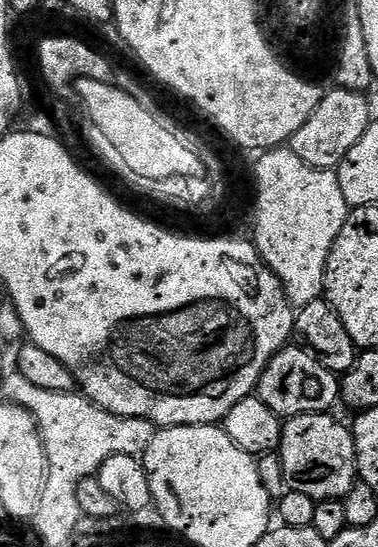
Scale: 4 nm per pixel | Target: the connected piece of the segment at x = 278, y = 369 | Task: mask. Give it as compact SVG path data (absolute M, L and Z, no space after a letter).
M287 346L281 348L266 364L258 377L256 395L264 406L268 406L268 410L280 418L321 412L330 414L340 404L340 380L335 373L320 366L320 362L316 362L316 358L312 358L312 354L305 352L301 346Z

